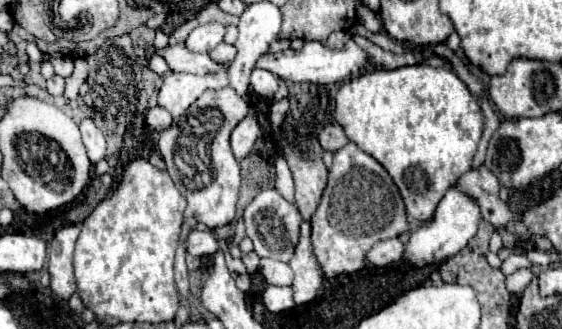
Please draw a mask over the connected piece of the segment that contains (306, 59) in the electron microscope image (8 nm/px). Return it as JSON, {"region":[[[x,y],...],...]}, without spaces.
{"region":[[[348,40],[348,44],[342,50],[330,50],[326,46],[322,46],[320,42],[306,42],[302,50],[282,50],[282,52],[274,52],[274,54],[264,54],[262,58],[258,58],[256,68],[264,68],[270,70],[272,74],[276,74],[282,80],[290,80],[290,82],[314,82],[314,84],[334,84],[344,80],[346,76],[352,74],[360,74],[364,72],[364,66],[370,64],[368,54],[356,46],[356,42]]]}

